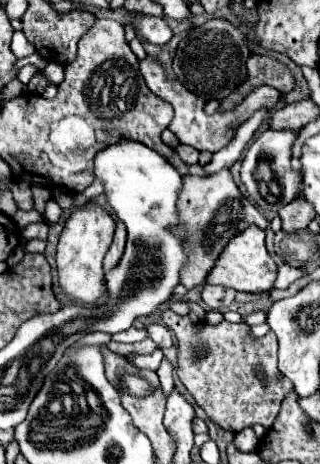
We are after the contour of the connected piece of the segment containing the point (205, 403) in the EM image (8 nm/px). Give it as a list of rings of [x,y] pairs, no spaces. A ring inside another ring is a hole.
[[[166,310],[162,312],[162,318],[178,338],[176,374],[184,384],[184,388],[188,390],[188,394],[196,400],[196,404],[206,410],[208,418],[228,432],[242,432],[242,428],[252,424],[262,424],[264,428],[272,428],[280,412],[280,402],[292,388],[290,380],[286,380],[286,376],[282,376],[276,366],[278,340],[274,332],[270,330],[266,336],[256,338],[250,326],[230,324],[224,320],[218,326],[202,322],[202,330],[196,334],[194,332],[196,322],[192,322],[190,316],[178,316],[172,310]],[[202,342],[208,346],[208,358],[194,360],[192,346]],[[256,364],[262,364],[262,368],[266,370],[268,386],[262,386],[260,380],[254,376],[252,368]]]

